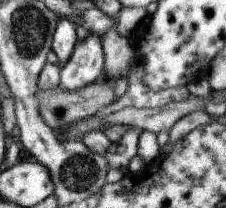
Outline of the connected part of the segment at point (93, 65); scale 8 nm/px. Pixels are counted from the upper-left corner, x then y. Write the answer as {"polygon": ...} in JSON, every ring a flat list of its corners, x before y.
{"polygon":[[90,31,86,39,78,41,70,61,62,68,61,85,68,91,78,91,105,76,105,67,103,40]]}

